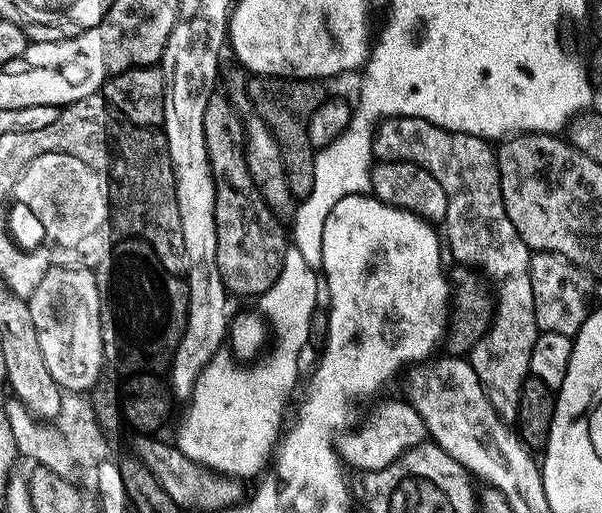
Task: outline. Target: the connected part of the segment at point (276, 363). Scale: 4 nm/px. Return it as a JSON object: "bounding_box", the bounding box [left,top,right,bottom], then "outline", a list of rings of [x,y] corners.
{"bounding_box":[177,247,321,479],"outline":[[[289,247],[281,263],[281,275],[277,275],[277,283],[269,287],[269,291],[260,293],[257,298],[258,312],[262,313],[273,326],[273,333],[279,336],[275,343],[275,351],[268,361],[255,365],[252,369],[241,369],[227,351],[220,351],[201,371],[197,383],[193,387],[191,396],[186,402],[187,415],[179,427],[179,441],[177,448],[191,461],[201,465],[204,469],[214,471],[236,479],[251,477],[258,474],[263,463],[268,462],[273,448],[281,436],[284,428],[283,412],[287,409],[287,400],[299,381],[299,352],[308,348],[311,336],[309,335],[309,319],[313,319],[313,311],[320,308],[321,277],[316,270],[305,263],[301,251]]]}

